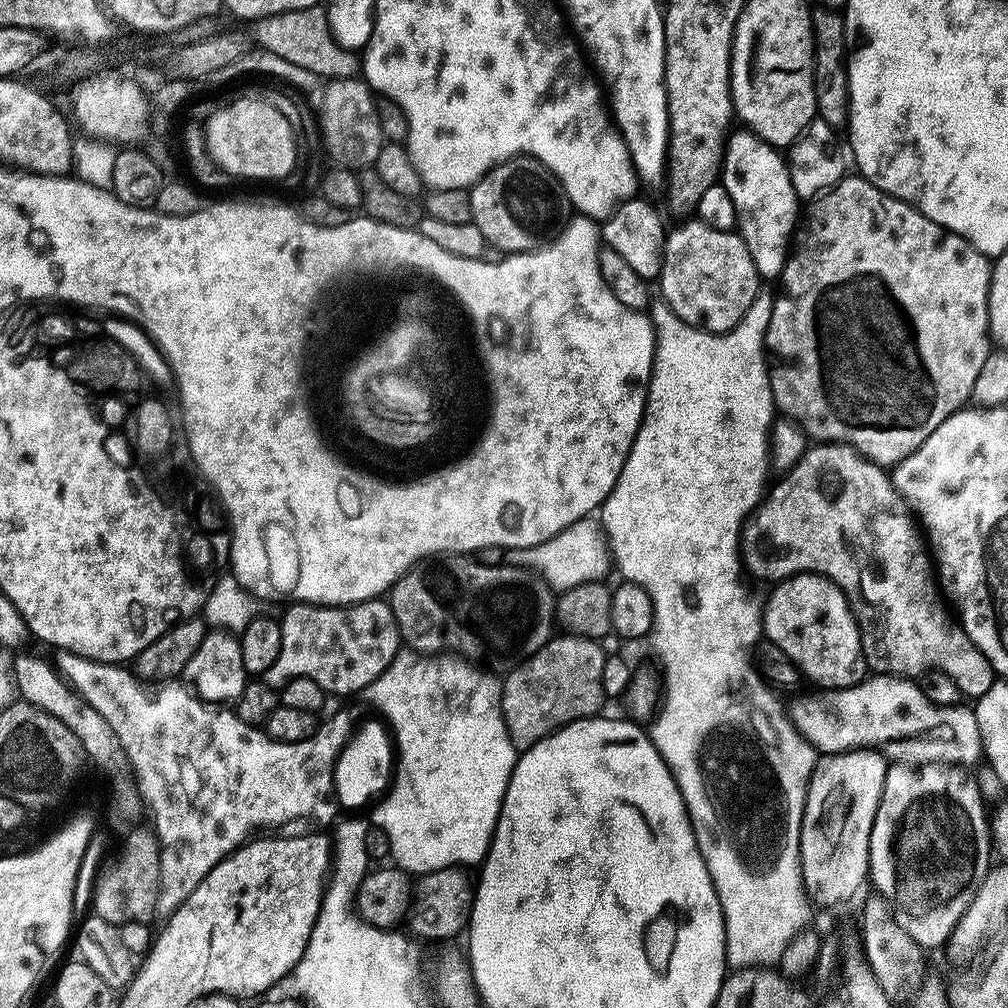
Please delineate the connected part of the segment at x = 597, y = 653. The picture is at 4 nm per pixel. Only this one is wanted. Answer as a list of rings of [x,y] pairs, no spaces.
[[[567,635],[549,640],[545,648],[538,649],[529,660],[515,665],[508,677],[503,677],[500,714],[517,750],[533,748],[540,740],[575,720],[595,717],[599,713],[596,711],[606,703],[602,690],[605,649],[600,649],[595,639]]]

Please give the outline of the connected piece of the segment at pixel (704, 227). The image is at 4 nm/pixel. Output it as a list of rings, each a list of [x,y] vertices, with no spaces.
[[[688,218],[677,224],[680,225],[664,237],[664,262],[660,265],[658,277],[659,295],[672,307],[674,315],[694,328],[717,334],[732,331],[746,310],[750,310],[750,302],[754,302],[762,287],[762,277],[756,273],[746,242],[735,231],[714,230],[698,218]]]

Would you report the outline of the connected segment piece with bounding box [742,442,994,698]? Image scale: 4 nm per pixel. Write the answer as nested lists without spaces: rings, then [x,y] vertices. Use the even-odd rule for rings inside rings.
[[[820,442],[815,446],[809,447],[804,456],[780,477],[782,478],[776,485],[774,485],[775,483],[771,485],[758,515],[751,521],[750,526],[745,527],[742,533],[742,552],[746,557],[747,567],[749,564],[762,579],[772,580],[771,582],[787,580],[790,576],[815,574],[817,576],[824,576],[826,579],[832,581],[832,583],[838,585],[849,597],[855,598],[860,592],[861,598],[870,607],[877,608],[880,611],[880,637],[877,638],[876,644],[880,647],[881,654],[884,655],[883,671],[885,673],[901,678],[920,678],[916,676],[920,676],[923,672],[928,672],[931,668],[934,668],[933,670],[937,673],[944,673],[949,679],[953,680],[965,697],[970,698],[972,696],[971,698],[979,698],[986,695],[990,690],[990,686],[994,683],[994,673],[990,662],[974,646],[972,639],[964,633],[963,627],[957,626],[955,623],[953,623],[954,625],[948,624],[948,616],[944,613],[943,606],[940,605],[942,596],[938,591],[938,580],[934,575],[933,561],[926,551],[926,544],[922,539],[921,533],[918,531],[917,521],[914,519],[908,505],[905,504],[904,497],[892,485],[889,473],[881,465],[876,464],[873,460],[869,460],[868,457],[863,456],[861,452],[856,451],[851,444]]]

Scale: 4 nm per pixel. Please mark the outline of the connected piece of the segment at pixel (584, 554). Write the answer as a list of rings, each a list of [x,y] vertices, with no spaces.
[[[585,518],[574,522],[554,538],[536,548],[519,549],[519,563],[532,570],[539,570],[553,589],[567,590],[588,581],[604,578],[610,568],[610,549],[601,525],[595,519]]]

